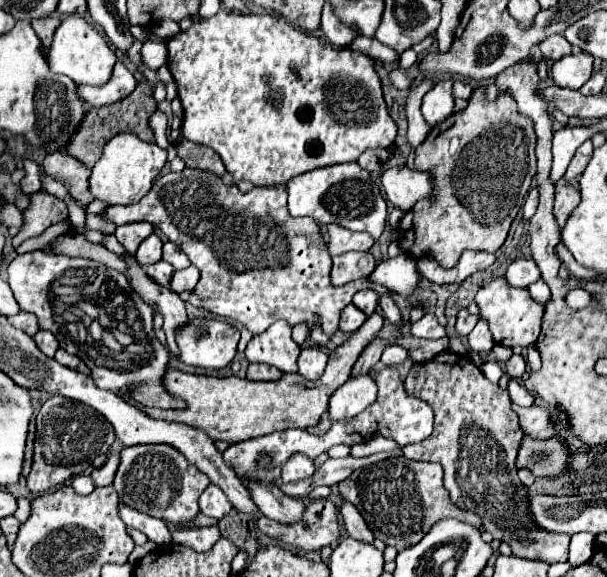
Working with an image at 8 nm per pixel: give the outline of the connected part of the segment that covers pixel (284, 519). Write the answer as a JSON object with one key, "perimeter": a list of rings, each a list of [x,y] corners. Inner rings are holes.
{"perimeter":[[[248,484],[252,500],[260,508],[260,512],[280,524],[296,524],[302,520],[306,504],[302,500],[294,500],[284,496],[278,486],[270,484]]]}

